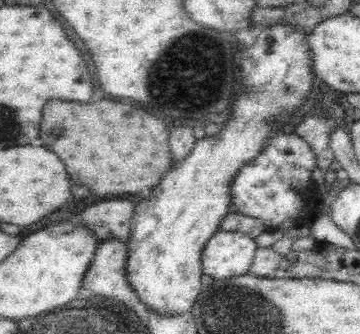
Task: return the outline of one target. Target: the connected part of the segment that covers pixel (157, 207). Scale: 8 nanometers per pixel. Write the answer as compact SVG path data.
M284 23L264 29L251 47L242 47L241 55L240 69L244 75L242 81L246 91L231 103L227 112L230 117L228 123L217 136L199 139L188 156L172 165L162 181L152 187L152 193L135 205L130 219L132 230L125 241L128 255L124 261L124 280L128 280L132 292L136 292L138 300L146 309L158 312L160 316L192 312L196 297L203 288L200 284L200 275L203 273L200 253L209 237L219 230L222 217L228 213L231 204L228 185L232 177L242 166L260 155L269 136L288 130L286 124L290 123L292 113L296 107L300 107L306 95L310 95L310 89L315 87L317 81L312 72L312 52L306 43L306 32Z

